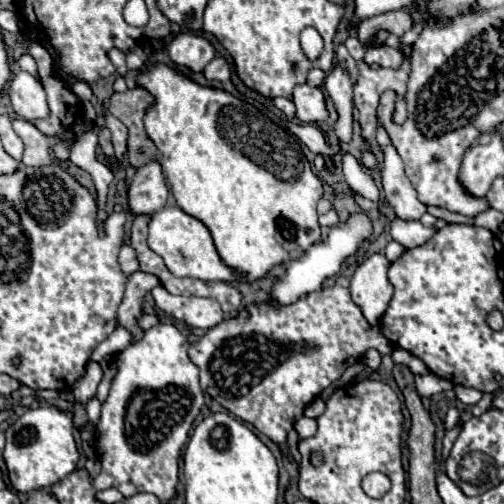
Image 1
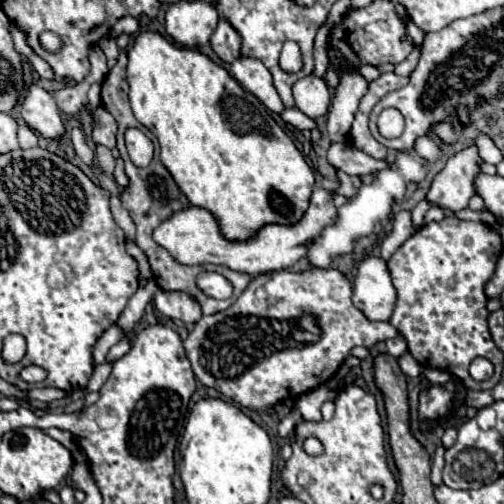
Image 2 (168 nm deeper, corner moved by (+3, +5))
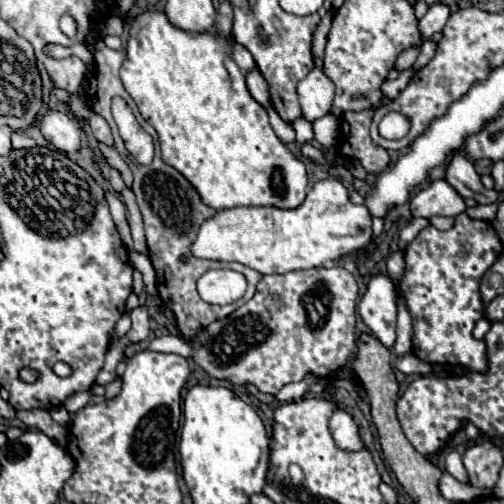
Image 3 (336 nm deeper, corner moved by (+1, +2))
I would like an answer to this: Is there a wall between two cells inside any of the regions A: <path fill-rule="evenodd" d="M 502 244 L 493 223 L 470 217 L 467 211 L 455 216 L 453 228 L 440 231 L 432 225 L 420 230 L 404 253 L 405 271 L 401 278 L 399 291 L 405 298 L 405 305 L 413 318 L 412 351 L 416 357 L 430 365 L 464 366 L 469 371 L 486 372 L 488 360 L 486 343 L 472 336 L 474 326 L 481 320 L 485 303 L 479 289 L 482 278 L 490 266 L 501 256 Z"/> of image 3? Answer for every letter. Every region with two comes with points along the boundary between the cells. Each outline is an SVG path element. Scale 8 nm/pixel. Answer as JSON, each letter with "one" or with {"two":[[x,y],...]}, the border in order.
{"A":"one"}

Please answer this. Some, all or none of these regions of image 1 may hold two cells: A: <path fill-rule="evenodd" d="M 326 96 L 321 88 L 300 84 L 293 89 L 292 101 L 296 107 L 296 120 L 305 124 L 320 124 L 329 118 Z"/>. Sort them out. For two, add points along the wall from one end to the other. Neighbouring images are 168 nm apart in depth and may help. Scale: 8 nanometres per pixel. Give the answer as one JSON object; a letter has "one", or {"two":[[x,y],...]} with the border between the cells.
{"A":"one"}

